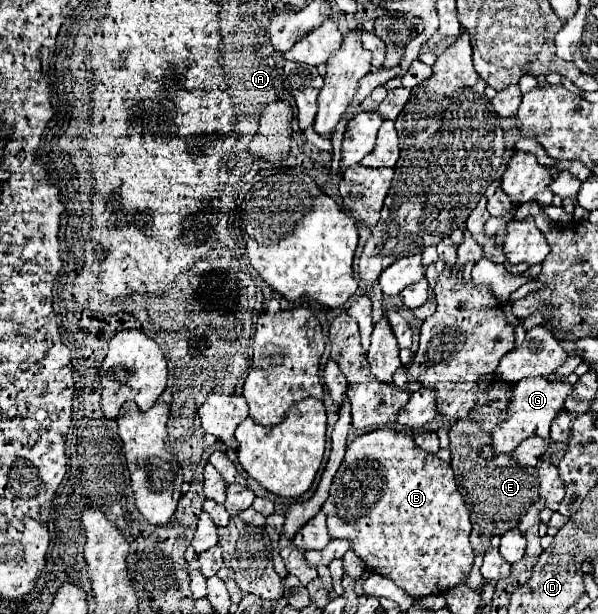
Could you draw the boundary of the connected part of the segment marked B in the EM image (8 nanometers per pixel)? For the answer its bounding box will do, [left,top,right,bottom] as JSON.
[321,428,473,598]

